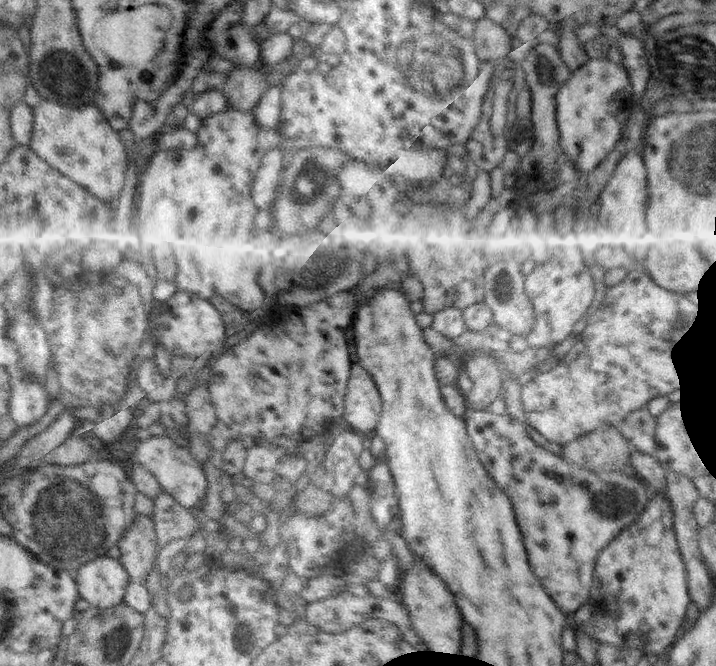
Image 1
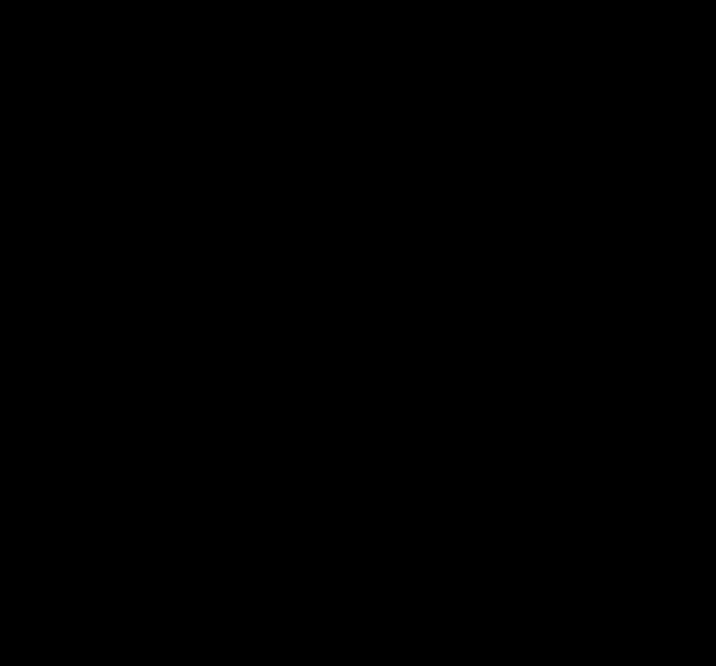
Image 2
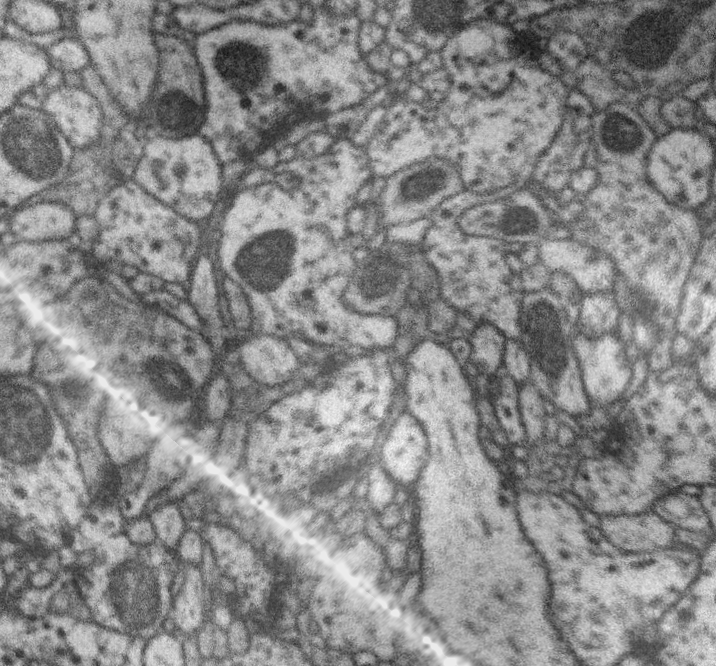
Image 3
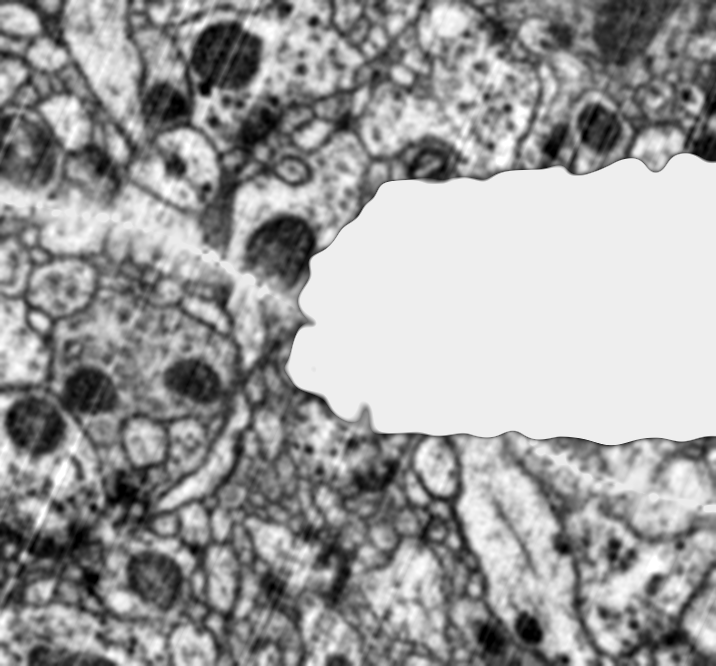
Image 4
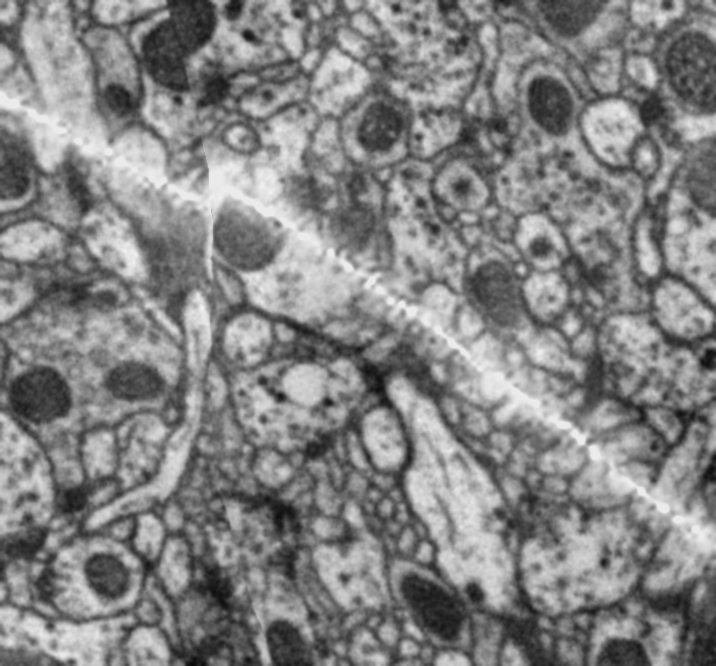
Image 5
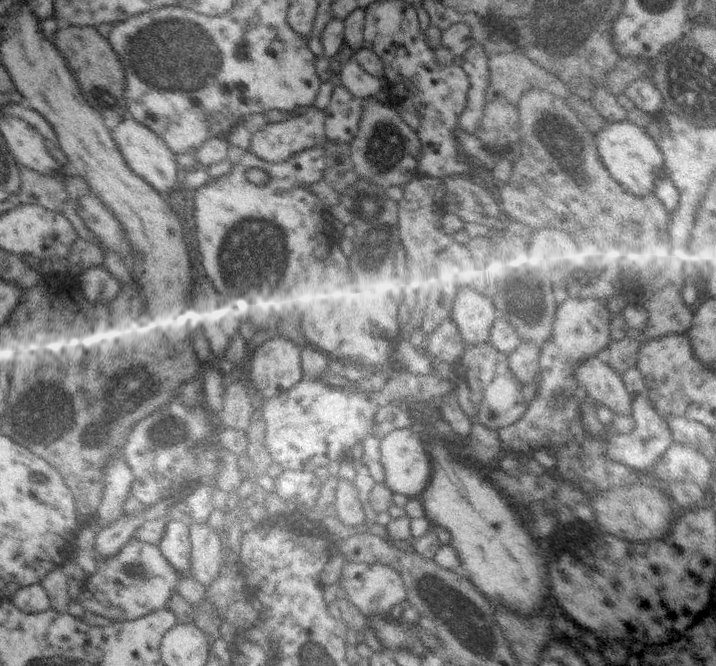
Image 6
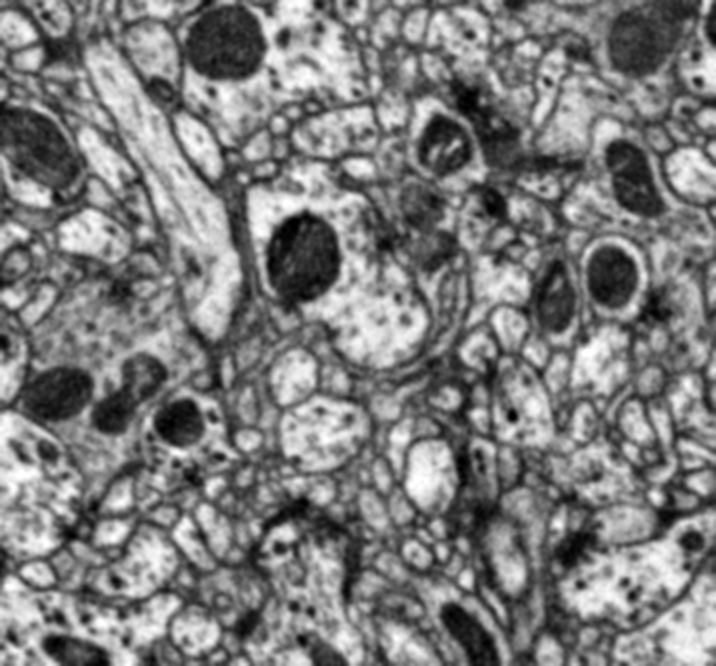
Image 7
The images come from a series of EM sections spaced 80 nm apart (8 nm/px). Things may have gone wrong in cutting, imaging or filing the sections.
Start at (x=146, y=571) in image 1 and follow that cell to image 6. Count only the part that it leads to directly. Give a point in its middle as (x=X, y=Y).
(x=207, y=556)

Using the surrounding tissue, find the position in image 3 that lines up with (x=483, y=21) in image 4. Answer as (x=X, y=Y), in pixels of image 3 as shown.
(x=511, y=41)

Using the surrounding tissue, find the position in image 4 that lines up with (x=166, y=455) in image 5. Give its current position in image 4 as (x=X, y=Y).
(x=214, y=452)

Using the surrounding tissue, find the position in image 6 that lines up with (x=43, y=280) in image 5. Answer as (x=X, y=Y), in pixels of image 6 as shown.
(x=41, y=272)

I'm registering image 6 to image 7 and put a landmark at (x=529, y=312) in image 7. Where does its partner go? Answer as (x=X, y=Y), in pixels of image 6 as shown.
(x=496, y=295)

